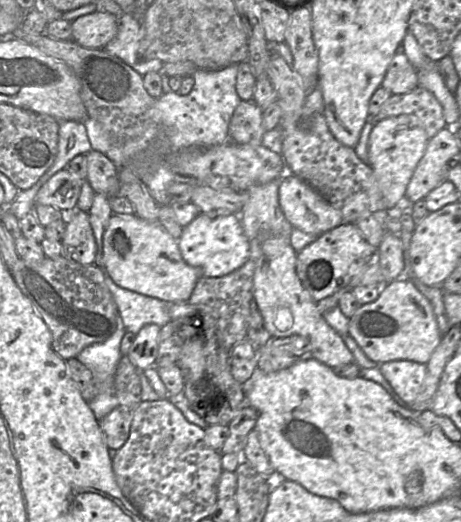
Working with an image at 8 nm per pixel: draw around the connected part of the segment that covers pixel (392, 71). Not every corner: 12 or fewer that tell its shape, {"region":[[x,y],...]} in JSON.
{"region":[[395,54],[380,87],[405,94],[419,86],[417,69]]}

